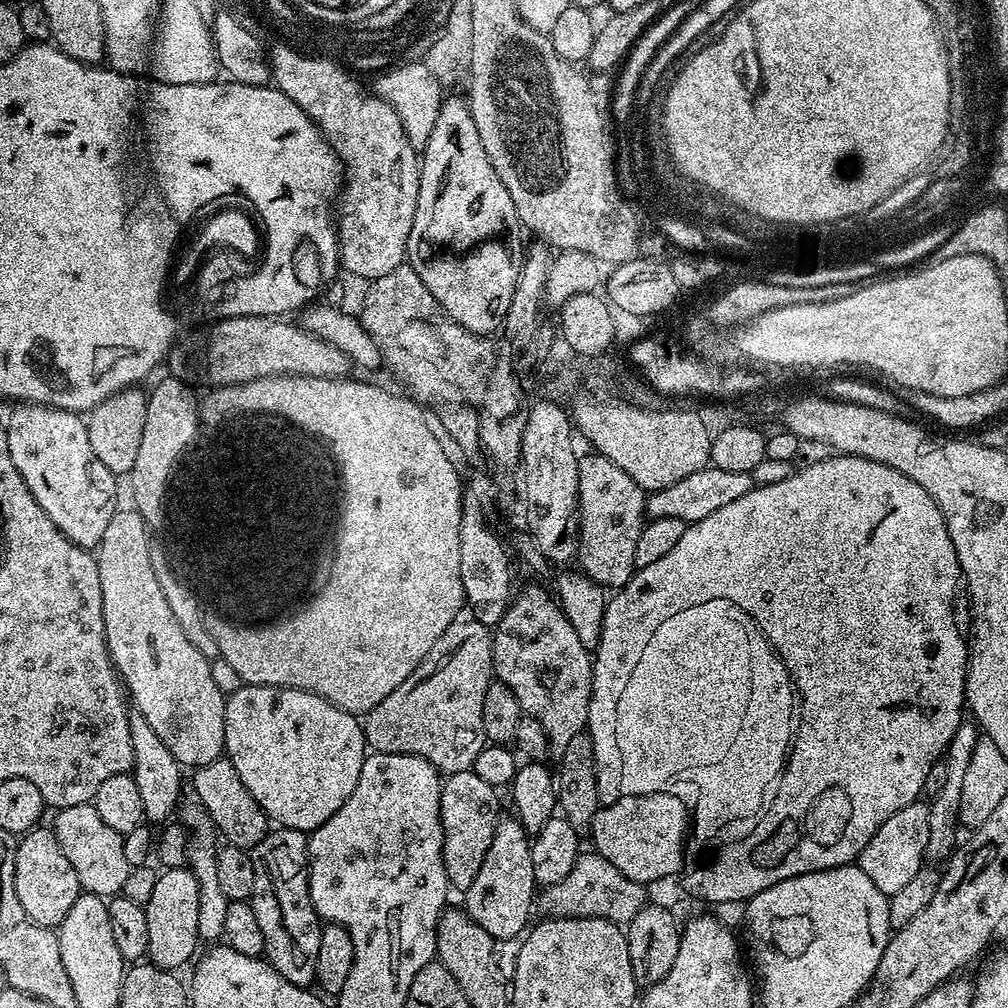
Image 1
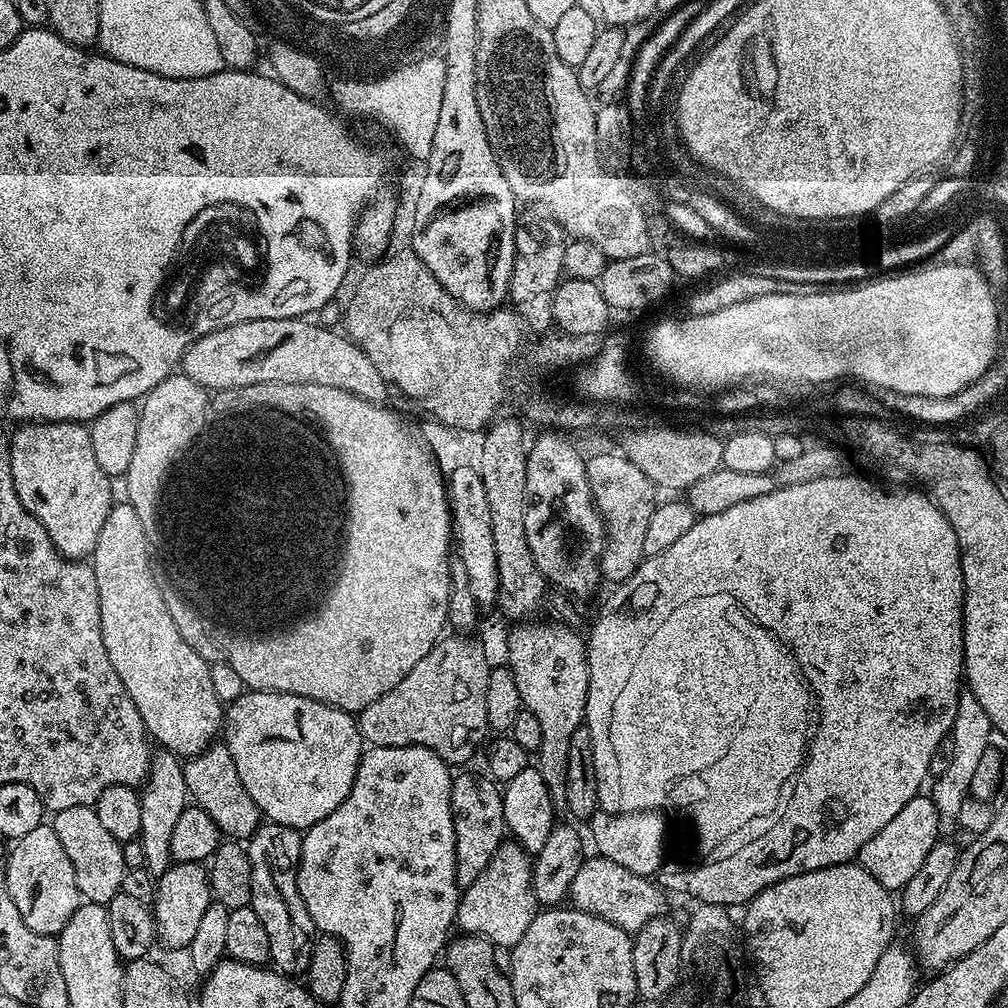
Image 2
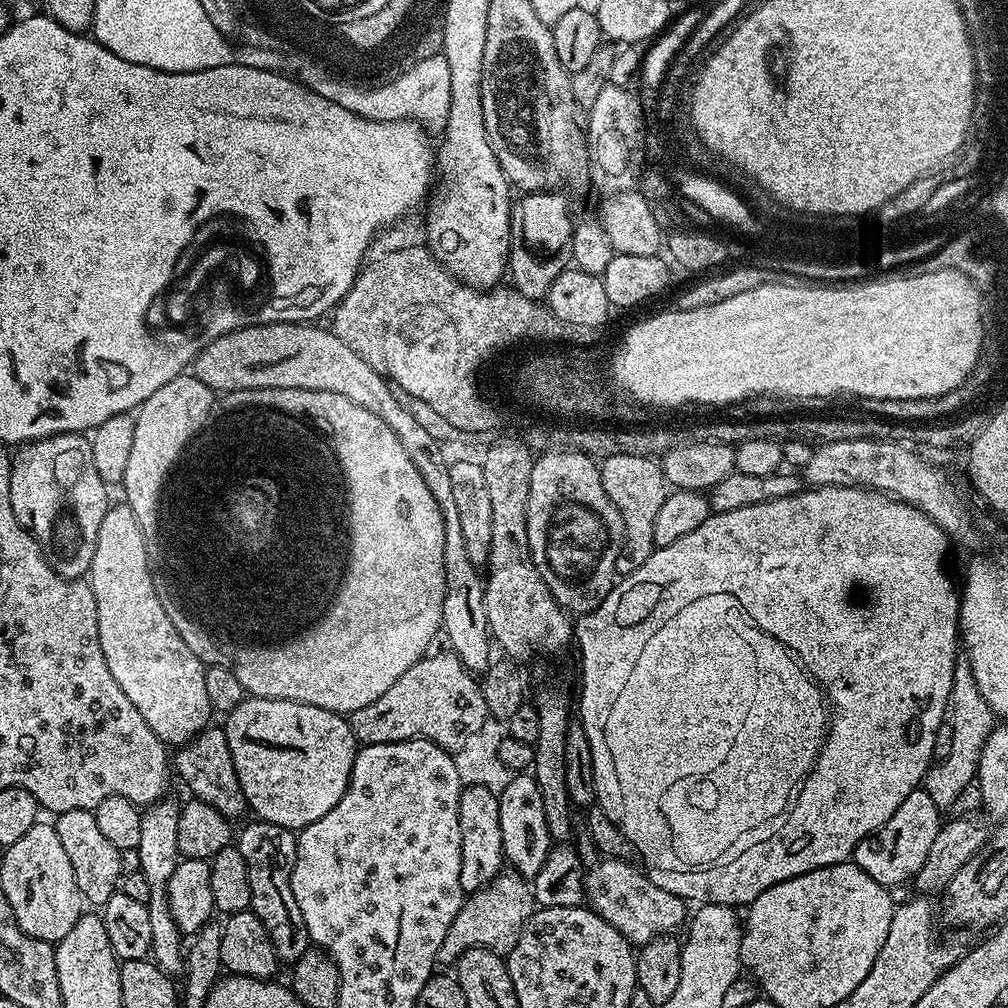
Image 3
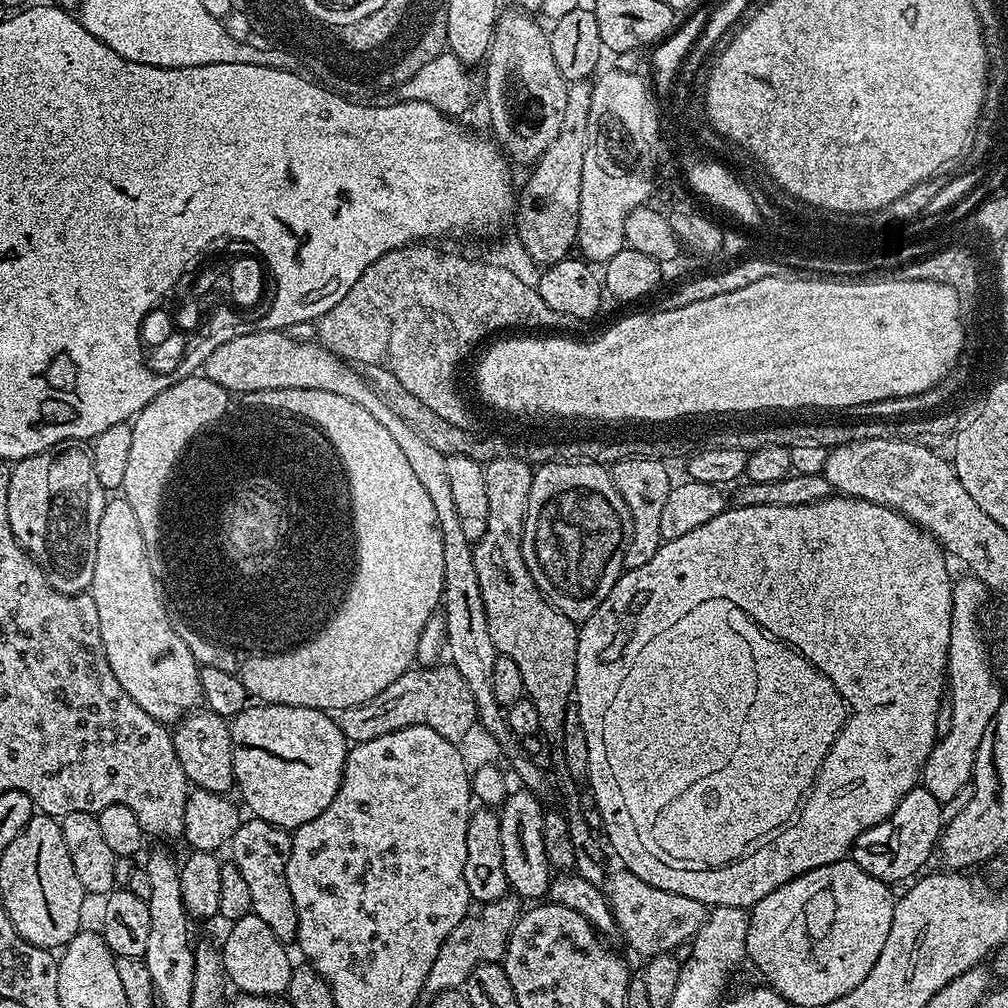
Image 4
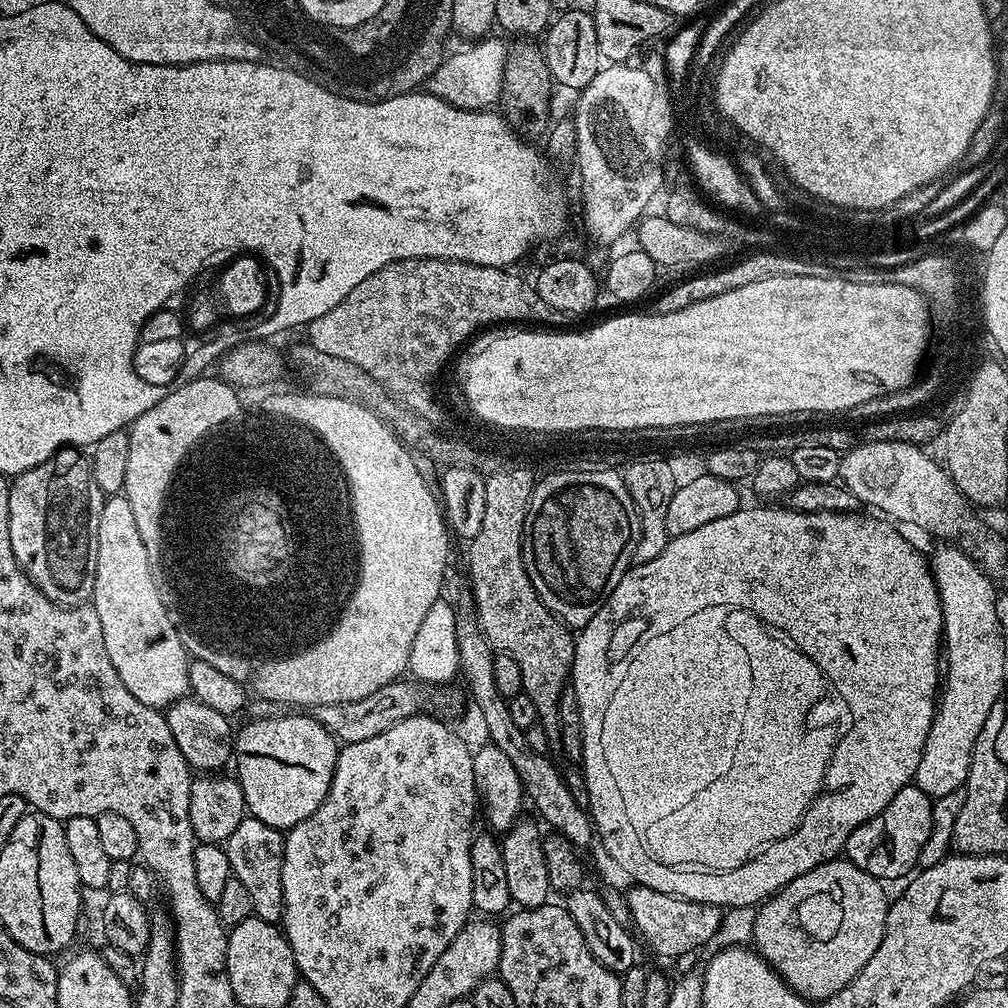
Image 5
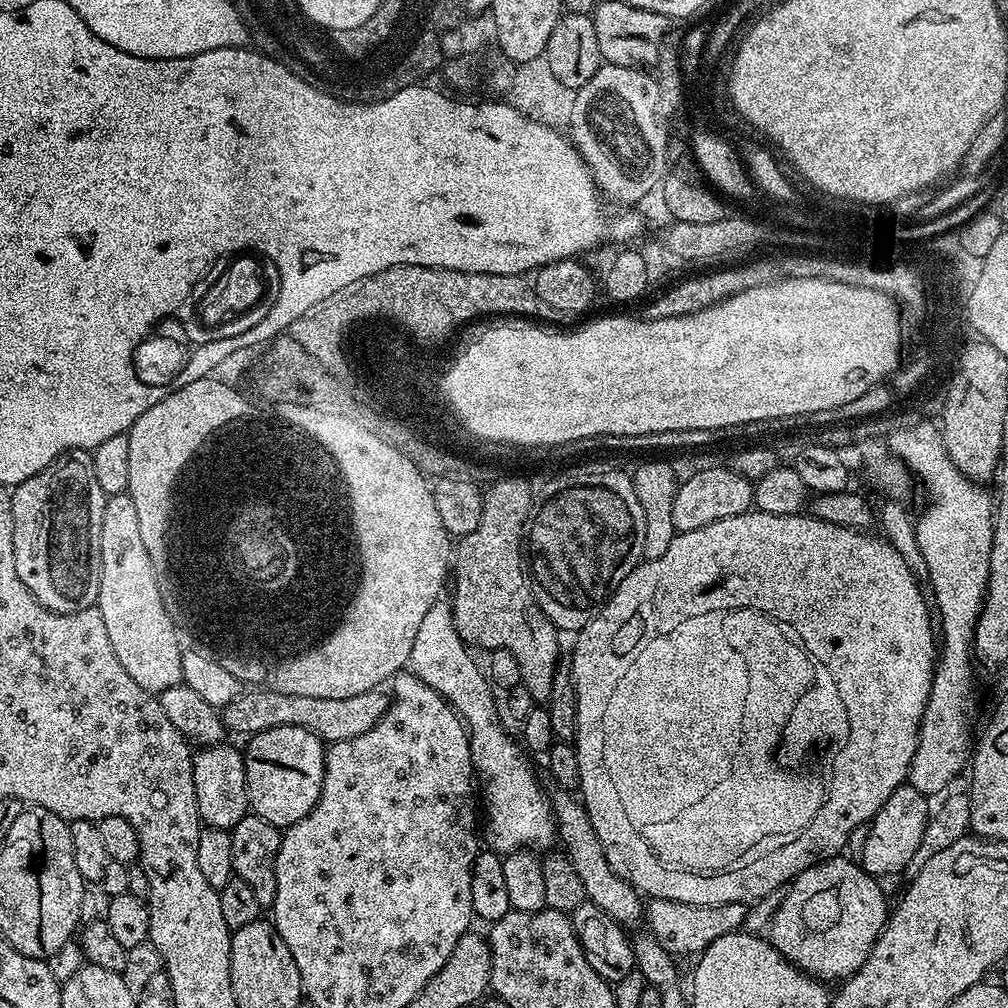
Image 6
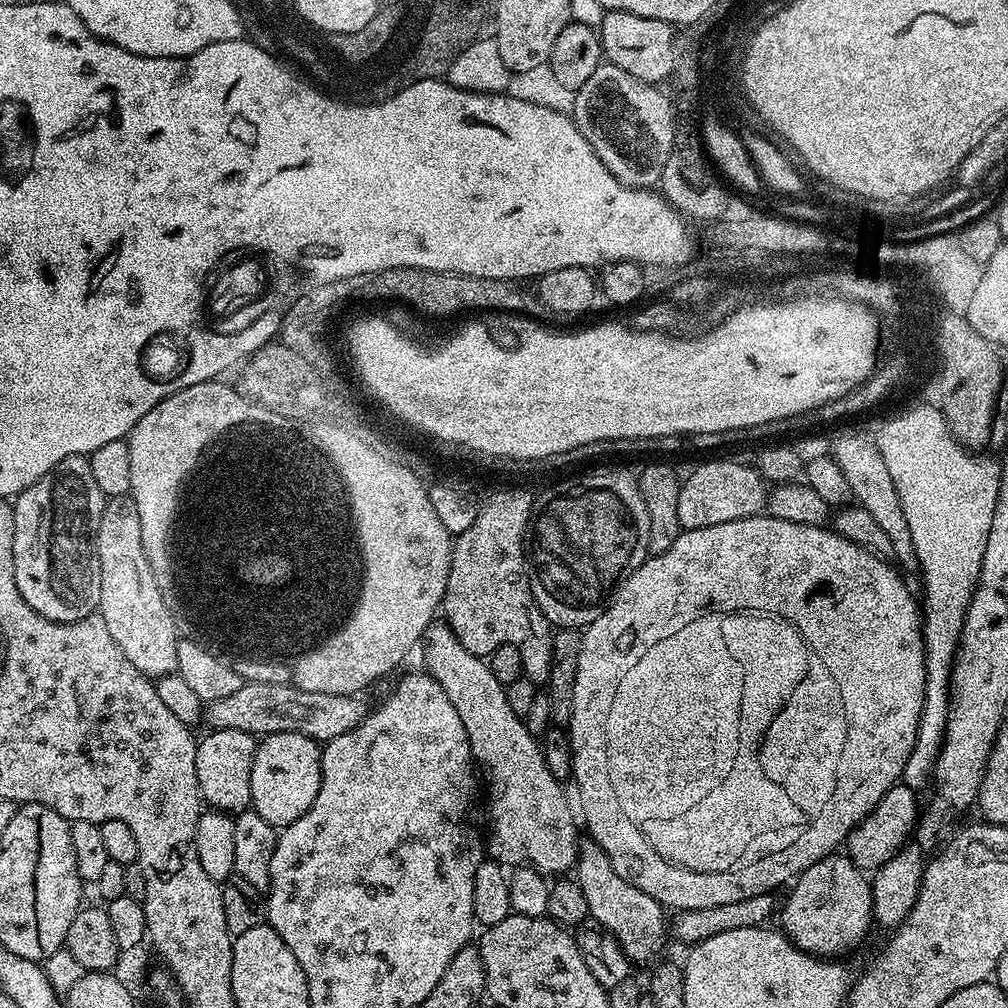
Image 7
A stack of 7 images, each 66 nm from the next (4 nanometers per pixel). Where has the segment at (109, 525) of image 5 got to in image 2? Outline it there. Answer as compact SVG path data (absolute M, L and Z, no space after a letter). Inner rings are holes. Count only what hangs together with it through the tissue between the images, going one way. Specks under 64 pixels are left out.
M126 502L113 503L110 514L106 514L106 522L102 522L90 563L98 582L102 642L106 642L106 654L110 654L110 662L118 678L122 678L126 694L130 694L144 729L155 743L156 740L160 743L157 745L163 751L181 758L202 754L217 743L224 726L226 708L218 694L214 694L214 685L210 683L210 665L186 644L170 616L170 610L166 610L164 592L156 585L156 576L152 573L154 560L150 555L149 537L134 506Z

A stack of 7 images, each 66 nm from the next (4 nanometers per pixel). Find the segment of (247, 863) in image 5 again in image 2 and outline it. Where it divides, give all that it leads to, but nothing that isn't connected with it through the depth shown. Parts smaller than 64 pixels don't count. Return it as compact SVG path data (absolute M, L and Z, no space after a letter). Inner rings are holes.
M264 822L246 841L252 867L250 906L262 921L266 938L270 938L271 963L284 975L293 978L299 977L299 972L300 975L307 973L312 942L318 932L310 918L310 910L306 910L306 902L302 902L302 894L296 881L296 868L300 864L301 839L301 833L295 828Z

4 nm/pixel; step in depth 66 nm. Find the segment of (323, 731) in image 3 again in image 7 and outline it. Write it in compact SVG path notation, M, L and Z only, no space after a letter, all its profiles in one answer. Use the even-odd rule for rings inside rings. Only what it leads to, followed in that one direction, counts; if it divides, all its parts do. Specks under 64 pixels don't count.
M274 732L265 735L263 739L257 743L256 753L252 755L252 769L250 770L250 790L252 791L252 808L262 818L266 818L266 822L270 822L272 827L279 830L285 828L288 824L294 823L298 818L302 818L302 814L306 814L306 810L310 810L310 806L314 802L314 798L318 794L318 786L320 785L320 753L321 745L315 740L311 740L308 736L303 736L297 732Z

